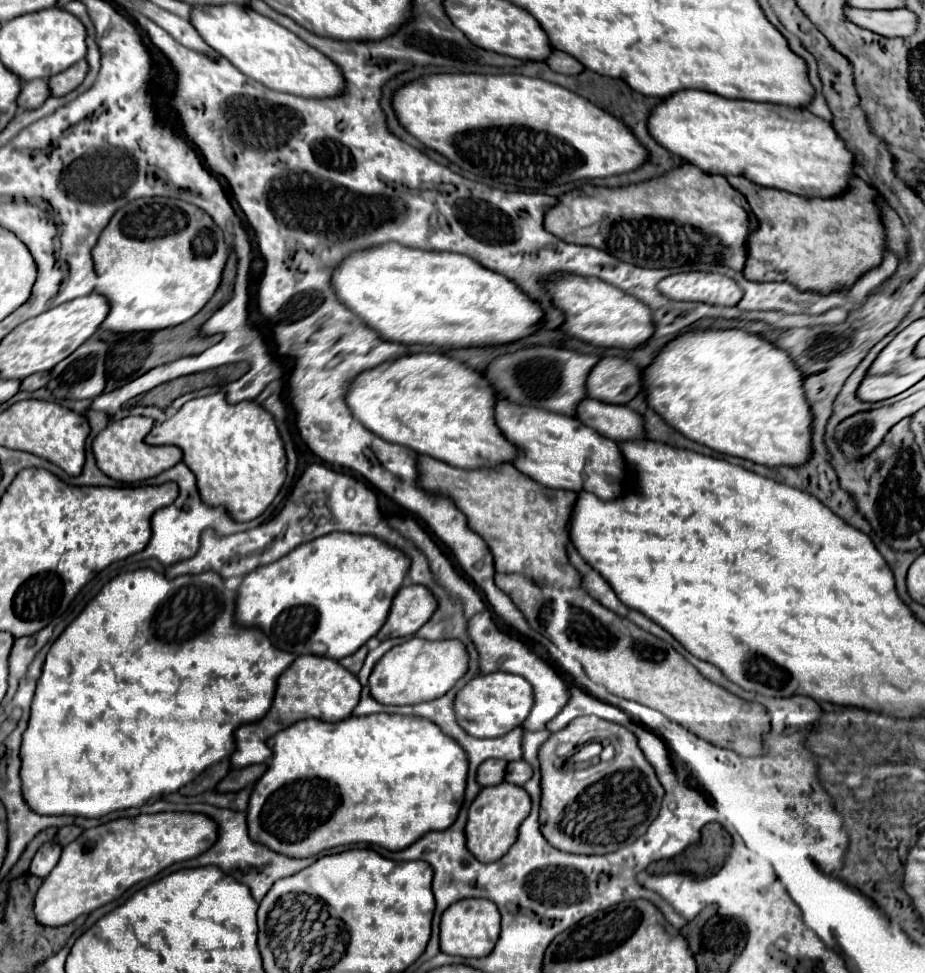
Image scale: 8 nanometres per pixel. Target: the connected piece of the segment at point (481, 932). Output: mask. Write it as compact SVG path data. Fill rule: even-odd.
M460 899L452 903L440 921L440 949L448 955L484 957L488 955L500 935L500 913L496 903L488 899Z

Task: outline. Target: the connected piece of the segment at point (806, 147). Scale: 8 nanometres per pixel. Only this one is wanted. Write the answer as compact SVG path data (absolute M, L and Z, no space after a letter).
M688 89L674 93L664 103L660 103L656 111L652 111L648 129L660 145L688 159L692 165L704 169L706 173L718 173L724 177L742 175L758 185L792 191L796 195L830 199L832 195L840 195L840 191L844 191L844 179L856 177L854 173L856 157L846 147L844 139L836 133L832 123L808 113L806 109L774 105L774 103L724 99L714 93Z

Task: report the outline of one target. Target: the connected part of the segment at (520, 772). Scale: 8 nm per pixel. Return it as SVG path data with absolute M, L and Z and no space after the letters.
M520 759L520 761L512 761L512 763L508 765L506 781L516 783L516 785L524 785L530 777L532 777L532 767L530 767L524 759Z

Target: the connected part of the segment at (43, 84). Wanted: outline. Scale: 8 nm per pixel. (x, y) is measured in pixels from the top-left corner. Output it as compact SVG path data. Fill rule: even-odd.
M32 79L22 85L18 95L18 105L24 109L36 109L50 97L50 87L46 79Z

